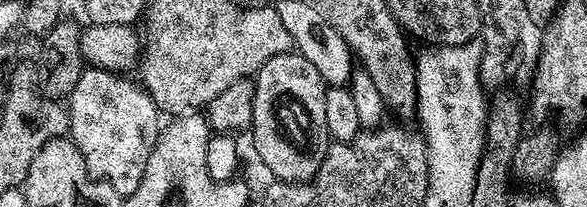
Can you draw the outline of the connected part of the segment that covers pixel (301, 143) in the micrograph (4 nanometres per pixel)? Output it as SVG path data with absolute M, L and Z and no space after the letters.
M289 52L274 56L274 60L266 60L262 68L254 76L254 116L252 117L252 146L260 157L260 162L272 173L273 179L281 182L308 182L318 172L322 160L326 156L330 139L324 129L326 116L326 84L322 76L318 76L318 68L306 60L299 52Z

